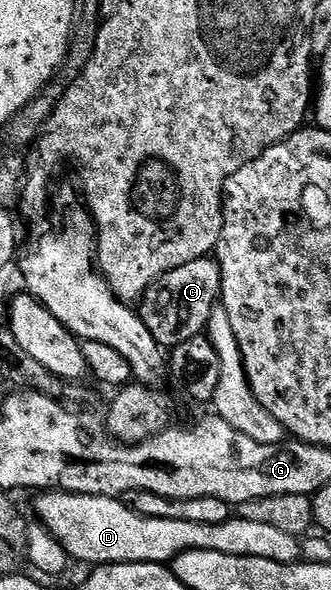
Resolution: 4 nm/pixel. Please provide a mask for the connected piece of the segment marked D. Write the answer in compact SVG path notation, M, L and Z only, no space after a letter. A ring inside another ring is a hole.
M43 490L38 493L39 496L35 500L35 512L40 516L42 523L51 529L51 533L59 539L66 549L68 557L71 557L81 562L87 562L90 566L100 564L169 564L172 563L185 550L191 549L205 549L205 550L218 550L223 554L240 555L242 557L259 557L269 558L271 561L285 562L286 564L298 563L302 559L302 541L283 530L265 524L265 522L250 521L240 516L233 516L231 519L226 520L225 523L199 523L199 522L185 522L184 519L167 519L167 518L151 518L145 515L139 515L138 512L133 511L126 501L120 497L113 496L99 496L99 495L79 495L76 492L63 492L60 490Z

